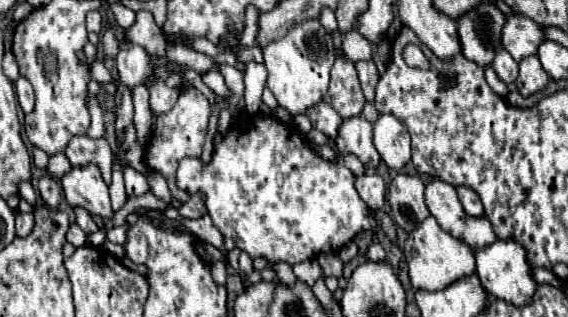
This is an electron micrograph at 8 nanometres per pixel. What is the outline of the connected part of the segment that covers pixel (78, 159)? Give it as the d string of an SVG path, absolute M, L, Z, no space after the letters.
M74 136L66 146L64 154L68 156L72 166L96 164L102 172L104 182L109 186L112 179L112 148L106 138L92 140L88 136Z

